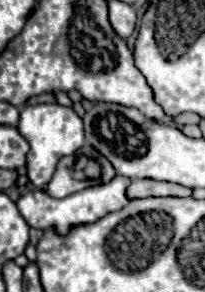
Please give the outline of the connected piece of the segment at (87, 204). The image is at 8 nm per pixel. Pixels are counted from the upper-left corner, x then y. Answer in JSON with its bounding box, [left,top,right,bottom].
[17,175,129,235]

